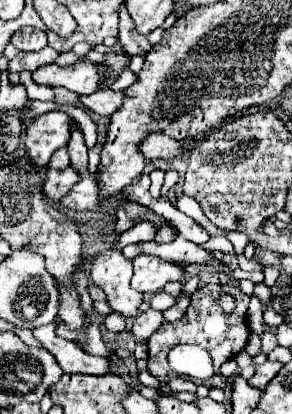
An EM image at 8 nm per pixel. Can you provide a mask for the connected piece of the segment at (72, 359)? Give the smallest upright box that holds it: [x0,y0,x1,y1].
[32,322,112,374]

